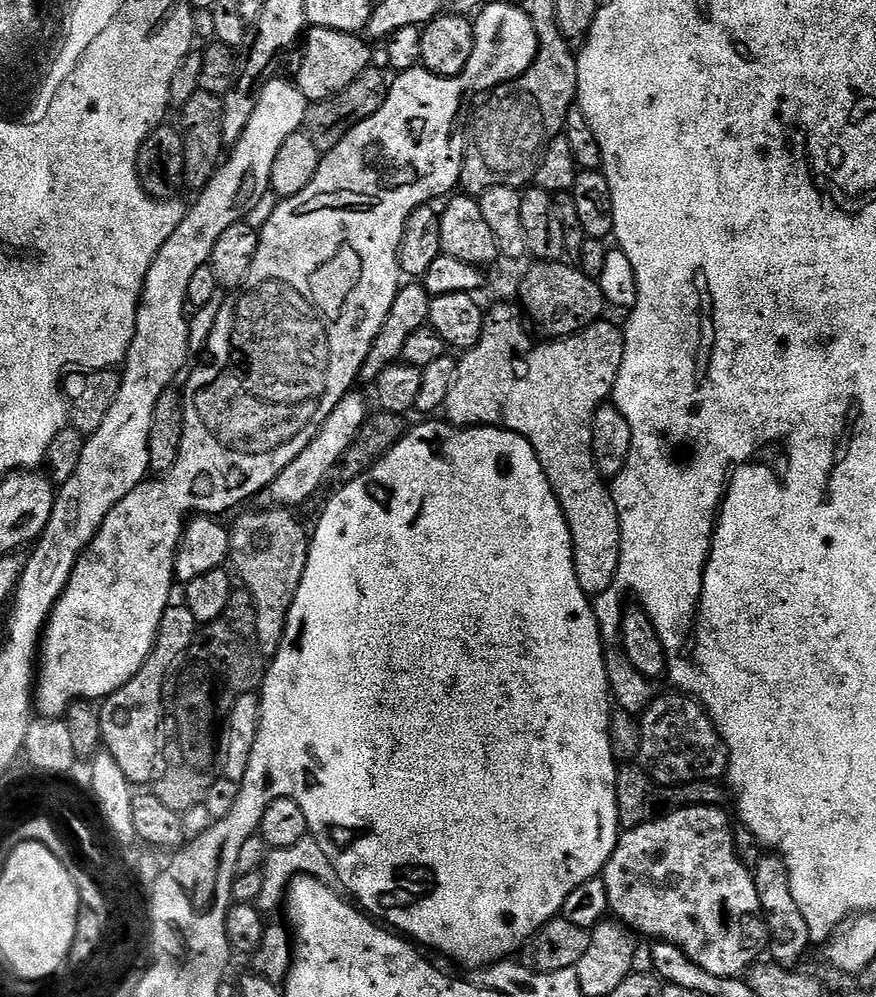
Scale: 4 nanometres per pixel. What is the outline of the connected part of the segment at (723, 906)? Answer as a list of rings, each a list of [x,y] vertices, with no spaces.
[[[695,804],[689,808],[678,808],[674,812],[666,812],[656,820],[646,822],[637,828],[621,831],[620,841],[616,843],[614,854],[604,868],[602,879],[606,886],[606,898],[611,915],[623,925],[627,925],[633,933],[639,934],[641,937],[643,937],[642,935],[653,936],[651,938],[653,941],[678,946],[688,955],[688,959],[694,961],[702,970],[706,970],[710,974],[736,978],[747,973],[750,967],[757,963],[758,957],[756,955],[762,952],[766,944],[766,921],[758,898],[758,890],[754,886],[752,872],[740,861],[736,853],[734,838],[732,837],[734,824],[728,821],[728,816],[723,812],[724,810],[723,807],[711,804]]]

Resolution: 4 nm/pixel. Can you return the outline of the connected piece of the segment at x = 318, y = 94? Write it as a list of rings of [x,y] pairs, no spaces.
[[[325,28],[307,29],[303,37],[304,53],[300,56],[300,69],[294,75],[294,83],[310,102],[325,100],[350,86],[373,63],[372,52],[368,49],[369,41],[359,35]]]

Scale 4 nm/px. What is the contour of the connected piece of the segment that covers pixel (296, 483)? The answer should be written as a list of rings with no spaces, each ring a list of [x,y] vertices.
[[[353,390],[342,397],[338,406],[334,406],[330,418],[322,422],[310,446],[306,446],[306,450],[302,450],[302,454],[298,454],[298,458],[294,458],[294,462],[290,462],[290,466],[286,466],[286,470],[282,470],[282,474],[278,474],[278,478],[274,478],[274,482],[270,482],[267,488],[259,493],[258,500],[261,500],[261,505],[279,506],[289,510],[299,509],[299,504],[306,503],[323,486],[324,479],[335,473],[344,452],[352,445],[358,430],[362,430],[364,421],[370,415],[367,402],[358,392]]]

